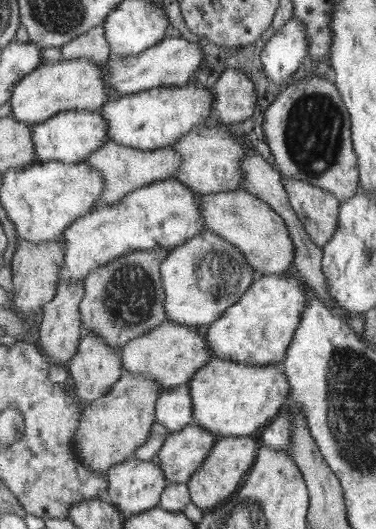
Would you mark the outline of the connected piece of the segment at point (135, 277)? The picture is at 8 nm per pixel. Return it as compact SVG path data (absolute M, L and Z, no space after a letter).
M157 248L151 250L131 251L115 260L91 271L85 279L85 298L80 304L84 332L97 333L105 338L105 342L122 352L123 347L143 335L151 332L169 320L165 310L165 289L161 280L160 266L169 256L170 249Z

